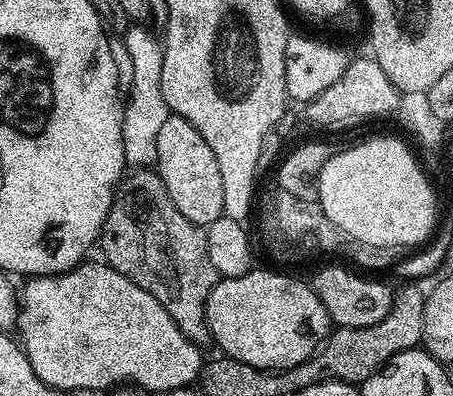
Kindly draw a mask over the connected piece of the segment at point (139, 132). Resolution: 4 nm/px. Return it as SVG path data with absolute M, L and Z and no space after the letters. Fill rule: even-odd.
M139 23L132 24L122 34L122 38L129 49L134 66L133 83L130 92L126 94L123 111L123 159L128 166L145 169L155 165L157 135L169 116L165 95L161 95L163 46L156 34L154 37L149 30L142 29Z

